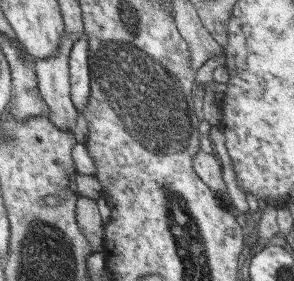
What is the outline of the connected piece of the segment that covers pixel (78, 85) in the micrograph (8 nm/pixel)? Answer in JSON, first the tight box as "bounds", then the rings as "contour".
{"bounds":[68,34,89,114],"contour":[[[85,34],[73,39],[68,55],[69,94],[75,109],[82,114],[89,96],[88,43]]]}

